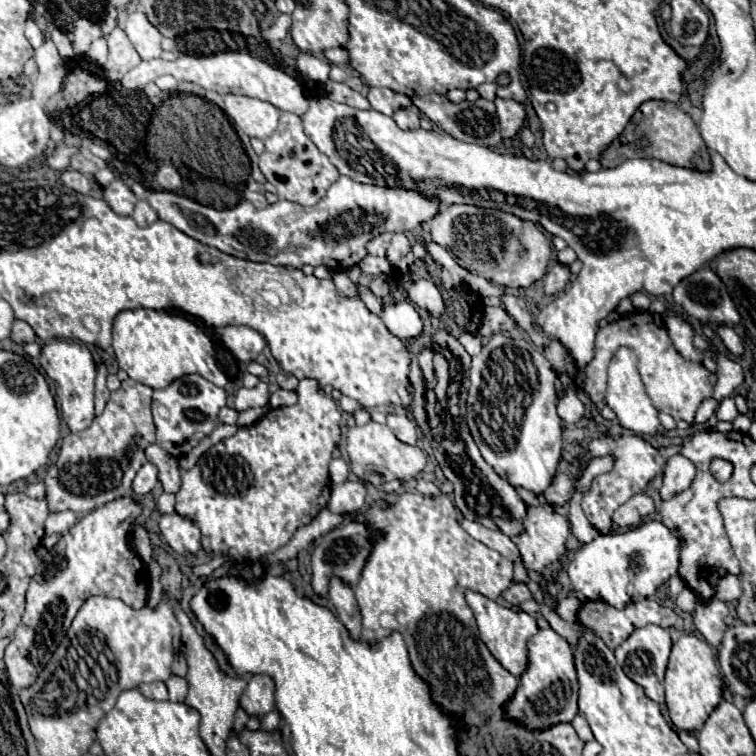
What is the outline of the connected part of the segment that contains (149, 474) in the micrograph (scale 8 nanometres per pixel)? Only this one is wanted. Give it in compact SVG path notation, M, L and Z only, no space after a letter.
M146 463L138 473L136 473L136 479L134 479L134 493L136 495L144 495L148 491L152 491L152 487L156 485L158 481L158 469L156 465L152 463Z

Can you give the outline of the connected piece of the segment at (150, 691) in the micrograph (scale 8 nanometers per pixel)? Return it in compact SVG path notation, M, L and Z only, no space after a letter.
M156 681L156 683L144 683L138 687L138 691L148 697L148 699L158 699L158 701L164 701L168 699L168 689L162 681Z

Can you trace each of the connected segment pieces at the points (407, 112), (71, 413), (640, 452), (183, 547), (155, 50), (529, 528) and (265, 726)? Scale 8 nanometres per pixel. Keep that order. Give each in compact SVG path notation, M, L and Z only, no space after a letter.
M406 107L396 109L394 115L392 115L392 119L396 121L396 125L398 125L400 129L418 129L418 127L420 127L418 115L416 115L412 109L406 109Z
M52 339L50 343L42 345L40 351L40 365L46 375L56 385L56 395L60 399L62 419L68 423L72 433L84 431L94 419L94 379L96 379L96 363L92 359L90 349L78 341L66 339Z
M624 435L624 437L618 437L618 439L614 439L614 437L592 439L588 443L584 455L580 457L580 471L584 471L594 457L612 457L614 465L608 473L594 477L590 489L582 493L582 511L584 511L586 519L600 533L608 535L608 533L612 533L612 515L614 515L614 511L622 503L626 503L632 495L638 495L648 487L648 483L664 469L664 459L658 455L658 451L650 443L646 443L638 435Z
M172 513L172 515L162 515L158 521L158 527L162 531L164 541L178 553L198 553L200 549L200 529L192 519Z
M134 11L124 21L124 33L132 41L140 59L154 59L162 55L162 35L160 31L146 19L142 11Z
M550 505L530 507L524 517L524 531L512 541L520 551L522 565L528 571L544 571L550 563L564 555L566 539L570 535L568 519L556 513Z
M272 711L272 713L268 713L264 719L262 719L262 723L260 723L260 728L264 731L274 731L280 727L280 713L278 711Z

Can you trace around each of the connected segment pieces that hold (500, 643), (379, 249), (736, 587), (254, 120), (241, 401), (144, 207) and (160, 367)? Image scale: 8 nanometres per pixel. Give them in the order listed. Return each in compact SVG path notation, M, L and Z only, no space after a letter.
M466 589L466 601L476 617L478 623L478 631L480 631L480 639L486 643L486 647L490 649L490 653L496 657L496 661L502 663L504 669L508 669L512 675L522 675L522 671L526 669L528 663L528 653L526 653L526 641L528 637L532 637L538 631L538 625L534 621L534 617L530 617L528 613L520 611L512 611L508 607L502 607L498 601L488 599L472 589Z
M384 233L384 235L374 237L374 239L368 243L368 253L370 253L370 255L376 255L376 257L384 257L390 239L392 239L392 233Z
M726 575L718 581L716 587L716 599L720 601L736 601L742 595L742 587L740 587L740 579L736 575Z
M230 93L224 95L224 113L248 137L258 139L272 135L280 117L280 109L276 109L272 103Z
M260 381L256 387L252 389L246 389L242 387L238 393L236 393L236 409L238 411L246 411L253 407L264 407L269 402L269 388L268 383Z
M140 199L140 201L136 203L136 207L134 207L132 219L136 221L138 227L146 227L146 225L152 225L152 223L158 219L158 215L156 215L156 211L152 211L152 207L148 207L148 203L144 203L144 201Z
M154 309L120 311L114 319L112 347L120 369L124 369L130 379L144 383L152 389L164 389L174 379L188 373L198 373L218 387L224 387L228 381L224 371L216 363L210 337L192 321L180 315Z

